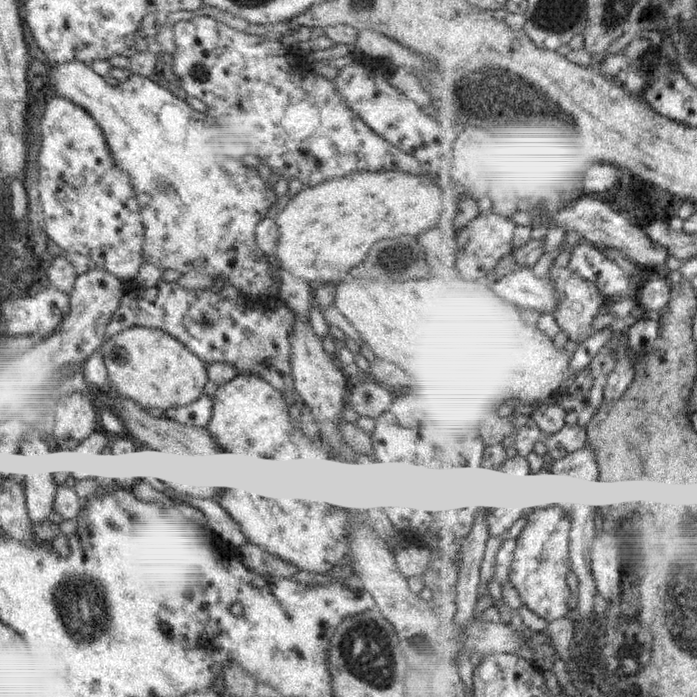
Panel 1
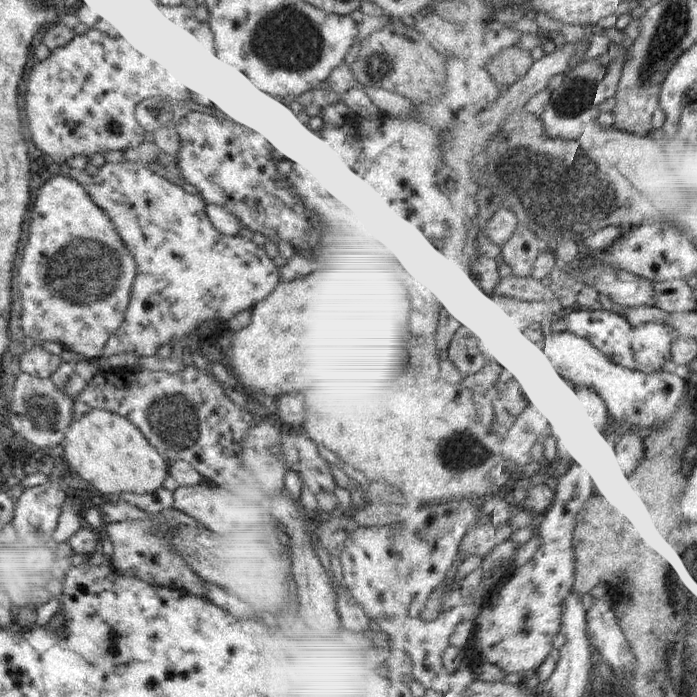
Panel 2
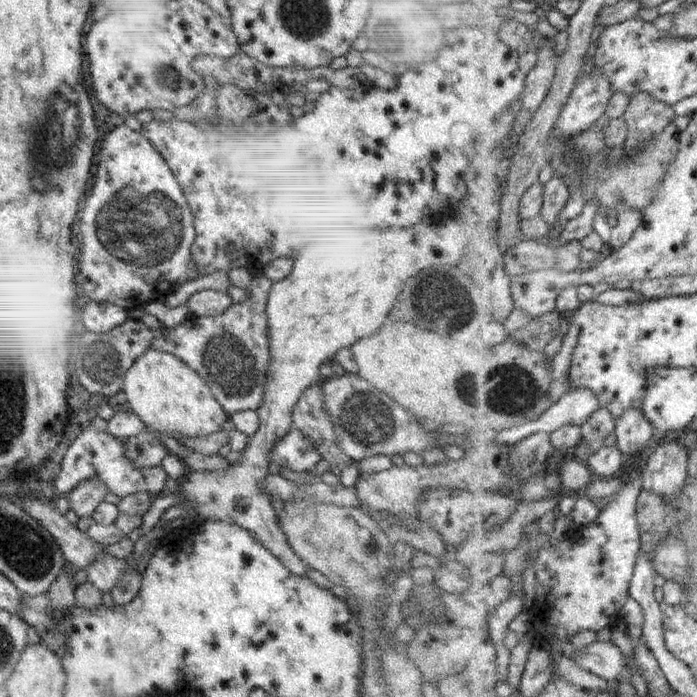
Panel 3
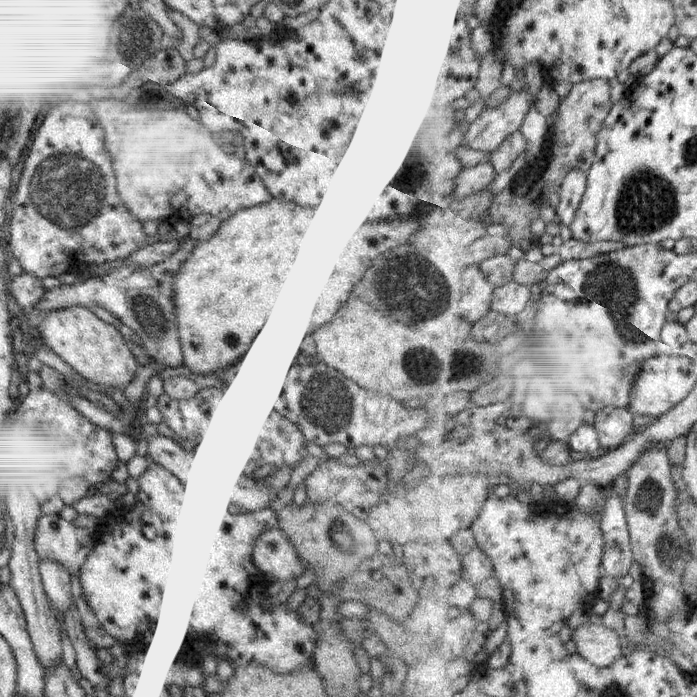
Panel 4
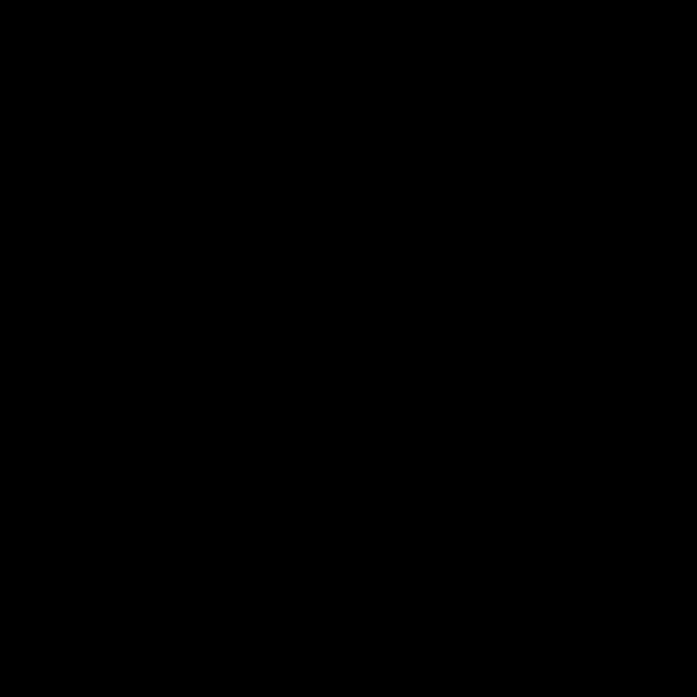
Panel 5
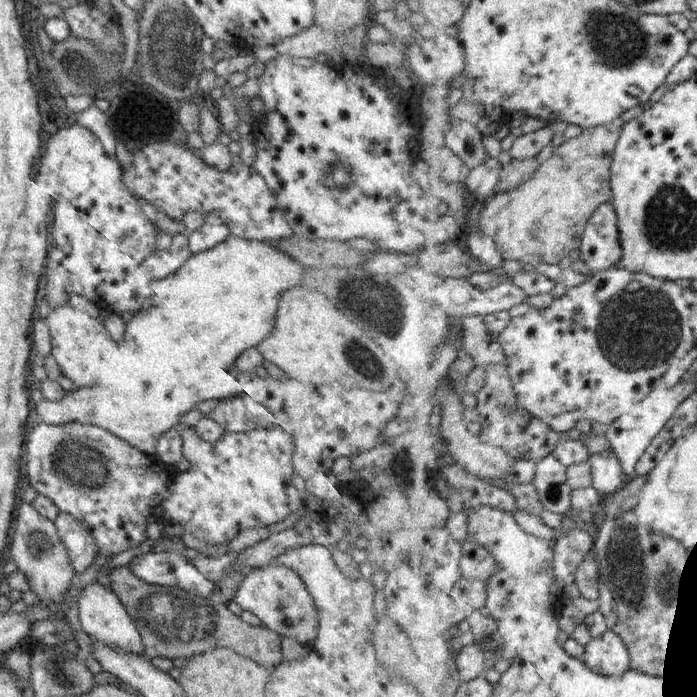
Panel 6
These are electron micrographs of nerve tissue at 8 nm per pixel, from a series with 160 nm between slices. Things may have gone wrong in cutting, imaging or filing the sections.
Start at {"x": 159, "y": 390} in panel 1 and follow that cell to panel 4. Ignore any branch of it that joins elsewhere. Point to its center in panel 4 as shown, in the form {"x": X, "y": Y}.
{"x": 96, "y": 351}

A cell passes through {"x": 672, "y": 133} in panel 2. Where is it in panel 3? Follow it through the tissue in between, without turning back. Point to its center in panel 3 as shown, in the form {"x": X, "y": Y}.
{"x": 638, "y": 57}

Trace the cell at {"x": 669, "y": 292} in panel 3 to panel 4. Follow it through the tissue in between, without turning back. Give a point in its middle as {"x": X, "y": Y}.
{"x": 573, "y": 249}

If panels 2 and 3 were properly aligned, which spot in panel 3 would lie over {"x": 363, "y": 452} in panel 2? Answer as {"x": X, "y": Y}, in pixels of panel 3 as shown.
{"x": 426, "y": 396}

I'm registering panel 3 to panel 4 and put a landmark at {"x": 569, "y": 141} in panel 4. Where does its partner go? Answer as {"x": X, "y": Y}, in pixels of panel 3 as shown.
{"x": 627, "y": 172}

